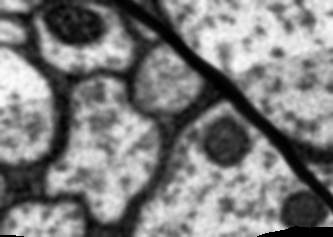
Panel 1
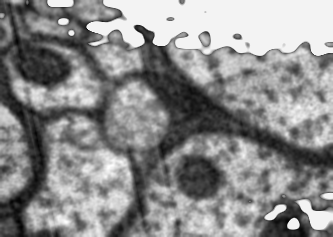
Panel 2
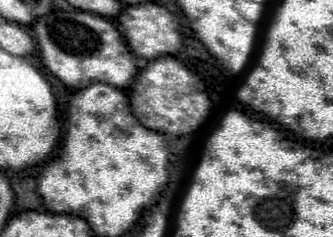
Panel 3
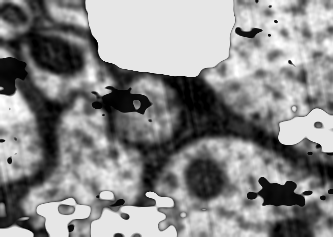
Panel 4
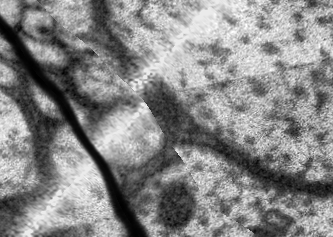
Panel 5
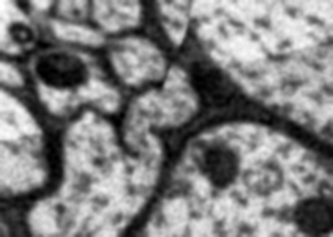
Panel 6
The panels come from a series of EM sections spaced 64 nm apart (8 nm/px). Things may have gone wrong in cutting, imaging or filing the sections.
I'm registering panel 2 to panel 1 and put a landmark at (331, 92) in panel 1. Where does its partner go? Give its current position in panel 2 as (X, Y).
(320, 94)

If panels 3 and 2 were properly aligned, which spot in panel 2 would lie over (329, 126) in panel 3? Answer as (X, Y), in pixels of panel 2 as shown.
(326, 141)

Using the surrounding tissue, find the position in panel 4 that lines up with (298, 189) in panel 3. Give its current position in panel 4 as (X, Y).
(310, 213)

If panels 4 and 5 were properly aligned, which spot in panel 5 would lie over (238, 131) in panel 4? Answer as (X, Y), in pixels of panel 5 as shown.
(201, 140)

